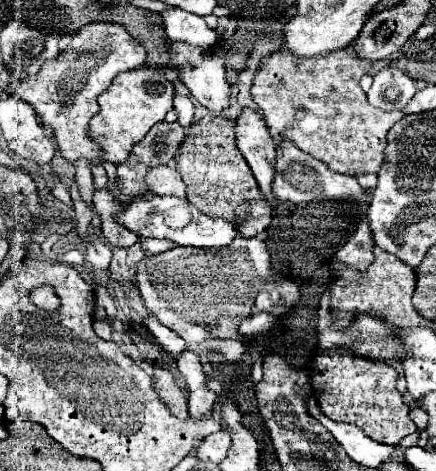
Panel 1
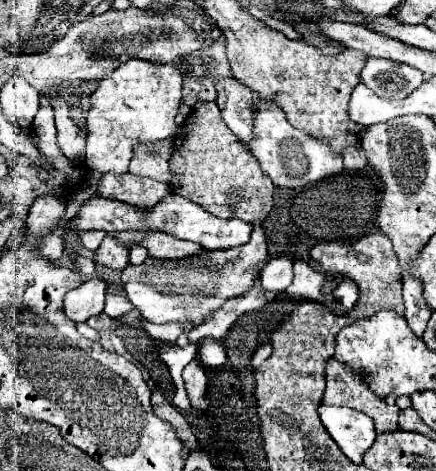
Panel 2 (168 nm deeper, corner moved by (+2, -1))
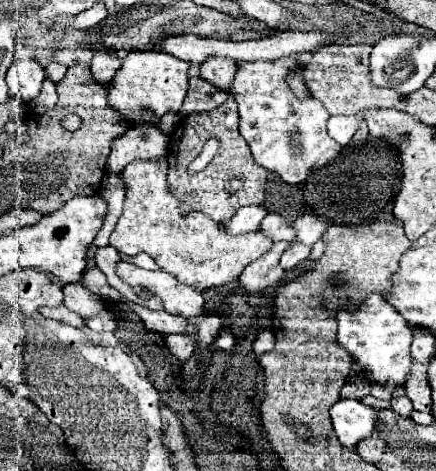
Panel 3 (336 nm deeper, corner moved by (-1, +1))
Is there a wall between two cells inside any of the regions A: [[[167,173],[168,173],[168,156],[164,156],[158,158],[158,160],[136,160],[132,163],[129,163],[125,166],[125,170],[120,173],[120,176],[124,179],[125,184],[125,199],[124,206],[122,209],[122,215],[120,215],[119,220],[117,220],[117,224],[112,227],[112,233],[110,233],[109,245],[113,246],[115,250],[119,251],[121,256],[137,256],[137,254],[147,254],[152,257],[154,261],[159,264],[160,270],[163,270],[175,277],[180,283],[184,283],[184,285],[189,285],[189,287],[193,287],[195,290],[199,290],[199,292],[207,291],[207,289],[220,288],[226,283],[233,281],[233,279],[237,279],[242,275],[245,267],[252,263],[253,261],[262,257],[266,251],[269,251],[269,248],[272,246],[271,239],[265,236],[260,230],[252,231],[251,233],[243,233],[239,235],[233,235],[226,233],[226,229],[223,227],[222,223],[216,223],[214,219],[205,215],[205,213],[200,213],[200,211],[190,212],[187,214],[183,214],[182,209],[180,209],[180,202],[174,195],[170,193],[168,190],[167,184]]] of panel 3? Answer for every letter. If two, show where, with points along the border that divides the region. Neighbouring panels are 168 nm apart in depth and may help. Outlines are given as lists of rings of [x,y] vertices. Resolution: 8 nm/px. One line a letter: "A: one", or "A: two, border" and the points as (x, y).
A: one

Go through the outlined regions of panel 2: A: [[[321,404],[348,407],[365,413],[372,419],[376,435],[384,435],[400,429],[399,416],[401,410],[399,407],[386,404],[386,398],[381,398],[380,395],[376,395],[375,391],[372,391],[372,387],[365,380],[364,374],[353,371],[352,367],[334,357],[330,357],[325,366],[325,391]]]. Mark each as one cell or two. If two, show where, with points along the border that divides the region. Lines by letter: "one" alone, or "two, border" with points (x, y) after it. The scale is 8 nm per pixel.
A: one

